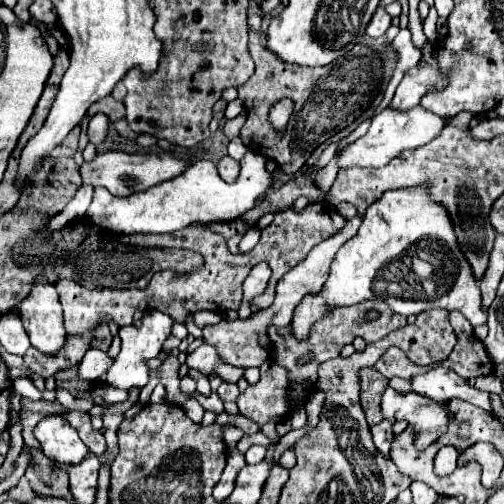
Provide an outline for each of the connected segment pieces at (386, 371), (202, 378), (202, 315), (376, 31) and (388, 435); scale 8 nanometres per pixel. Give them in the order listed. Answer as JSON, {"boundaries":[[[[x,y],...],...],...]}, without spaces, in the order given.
{"boundaries":[[[[389,348],[389,350],[377,360],[375,368],[377,368],[383,376],[387,376],[387,378],[395,378],[395,376],[397,376],[397,378],[407,378],[407,380],[411,380],[411,378],[417,376],[417,374],[425,374],[425,372],[427,372],[427,368],[413,364],[413,362],[405,356],[405,352],[399,350],[399,348]]],[[[189,371],[188,375],[195,380],[196,390],[198,392],[200,392],[206,397],[208,397],[211,394],[212,389],[210,387],[210,383],[207,376],[203,375],[198,371]]],[[[197,312],[193,316],[193,322],[199,326],[199,328],[205,328],[209,324],[219,324],[223,320],[223,316],[219,312]]],[[[377,8],[377,12],[373,14],[369,26],[367,26],[367,34],[373,36],[373,38],[379,38],[387,32],[387,28],[391,26],[391,16],[385,12],[385,8]]],[[[383,420],[375,428],[371,428],[371,434],[373,434],[373,442],[375,442],[377,450],[383,452],[389,458],[389,446],[391,446],[391,440],[393,440],[393,422]]]]}

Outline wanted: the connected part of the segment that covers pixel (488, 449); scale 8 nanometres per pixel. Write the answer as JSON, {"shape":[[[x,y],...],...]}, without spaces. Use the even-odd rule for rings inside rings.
{"shape":[[[477,444],[477,446],[471,446],[463,458],[471,460],[471,458],[483,458],[485,462],[485,472],[491,474],[491,488],[495,484],[495,480],[499,478],[501,470],[503,470],[503,456],[491,446],[491,444]]]}

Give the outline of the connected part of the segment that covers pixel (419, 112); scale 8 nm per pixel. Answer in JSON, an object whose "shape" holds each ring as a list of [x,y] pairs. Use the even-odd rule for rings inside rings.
{"shape":[[[419,104],[405,112],[387,106],[371,120],[369,132],[363,138],[359,138],[357,142],[353,142],[351,146],[347,146],[339,156],[335,156],[335,160],[339,166],[381,168],[381,166],[387,166],[389,160],[393,160],[401,150],[419,148],[419,146],[425,146],[427,142],[431,142],[431,138],[441,134],[443,126],[445,126],[443,118],[439,118],[437,114],[433,114],[429,110],[423,110],[423,106],[419,106]]]}

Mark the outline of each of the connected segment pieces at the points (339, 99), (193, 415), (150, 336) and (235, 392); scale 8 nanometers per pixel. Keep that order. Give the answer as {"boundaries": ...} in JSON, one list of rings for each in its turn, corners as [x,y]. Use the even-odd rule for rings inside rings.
{"boundaries":[[[[249,14],[249,52],[255,62],[255,74],[237,88],[249,114],[241,130],[241,140],[249,150],[275,160],[285,174],[299,172],[305,166],[307,156],[311,156],[317,146],[351,126],[353,120],[371,106],[383,80],[381,56],[371,46],[363,44],[357,44],[349,56],[321,68],[287,64],[281,58],[275,58],[267,48],[265,32],[261,32],[259,14]],[[281,98],[291,98],[295,104],[283,132],[273,130],[269,124],[269,108]]],[[[187,398],[187,402],[183,404],[183,410],[185,410],[185,414],[193,420],[193,422],[201,422],[201,418],[203,418],[203,406],[195,400],[195,398]]],[[[145,310],[143,314],[143,324],[140,327],[134,325],[119,328],[118,335],[121,336],[121,354],[113,360],[113,366],[107,372],[107,384],[117,386],[117,388],[145,388],[149,382],[149,368],[147,368],[147,360],[157,358],[159,352],[163,350],[163,342],[165,338],[171,334],[171,326],[173,326],[173,318],[167,316],[161,310]]],[[[223,382],[221,386],[219,386],[219,390],[217,390],[217,394],[221,396],[221,400],[223,402],[235,402],[237,400],[237,396],[239,396],[239,388],[237,388],[237,384],[229,384],[229,382]]]]}

